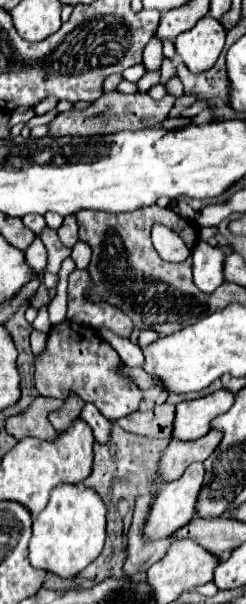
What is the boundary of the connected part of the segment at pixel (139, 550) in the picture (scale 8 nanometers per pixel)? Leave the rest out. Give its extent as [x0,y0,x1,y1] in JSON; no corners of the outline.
[124,494,170,578]

